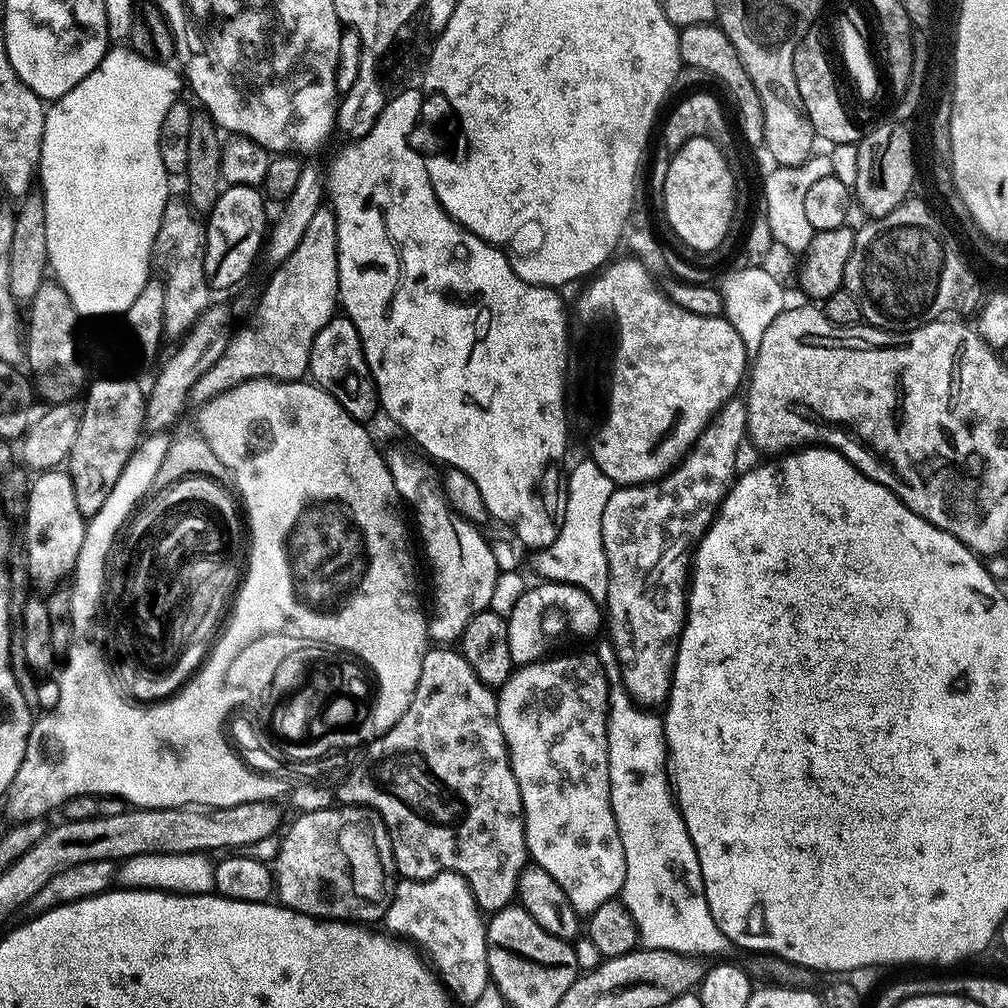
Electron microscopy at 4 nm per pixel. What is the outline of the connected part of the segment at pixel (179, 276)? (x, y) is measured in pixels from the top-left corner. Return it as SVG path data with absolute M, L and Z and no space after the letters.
M169 199L166 210L162 210L162 222L158 226L156 241L152 247L155 267L160 268L166 302L164 303L164 334L170 341L179 341L200 320L200 315L213 303L214 289L208 282L208 274L204 265L204 247L206 246L206 224L197 213L183 199Z

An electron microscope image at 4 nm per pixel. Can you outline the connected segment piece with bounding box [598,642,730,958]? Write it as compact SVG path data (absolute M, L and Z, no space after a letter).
M604 642L604 645L601 648L598 648L598 655L600 661L604 664L604 672L608 675L608 683L611 685L608 690L608 761L610 762L610 786L612 789L610 790L610 802L612 803L612 809L614 810L614 818L618 822L618 834L622 838L622 850L626 854L626 878L624 879L624 885L622 886L622 890L620 891L619 899L622 901L624 905L624 909L628 911L629 915L632 916L633 923L636 924L636 935L638 937L639 943L643 945L645 948L657 948L658 950L666 950L667 952L676 952L679 956L686 956L689 958L705 958L704 956L716 956L712 958L720 958L724 951L727 948L730 948L730 942L724 937L722 934L722 930L718 930L718 926L714 922L714 918L710 918L710 910L708 909L708 903L706 902L706 894L704 893L704 883L702 882L702 870L700 869L700 863L698 862L698 854L694 850L694 842L690 842L690 834L686 830L686 822L682 818L682 814L680 813L680 806L676 803L676 797L672 790L672 785L668 782L668 747L664 744L664 722L663 719L659 715L656 716L655 711L649 710L647 707L641 706L638 701L628 692L628 689L624 687L623 683L621 683L621 674L620 674L620 665L616 660L616 650L612 647L611 643Z

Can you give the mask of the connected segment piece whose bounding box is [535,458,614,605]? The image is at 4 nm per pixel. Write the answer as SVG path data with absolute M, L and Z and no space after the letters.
M591 458L580 460L572 468L572 473L566 476L566 495L562 500L562 519L560 530L556 534L556 541L547 548L537 551L536 568L541 572L541 577L557 584L572 584L580 588L594 602L603 605L608 599L608 563L606 562L606 550L602 546L602 510L606 510L606 502L610 502L610 494L614 491L612 479Z

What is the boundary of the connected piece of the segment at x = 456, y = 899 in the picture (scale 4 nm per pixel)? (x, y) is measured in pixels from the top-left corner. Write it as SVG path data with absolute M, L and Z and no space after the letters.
M439 872L429 880L401 879L399 883L391 889L383 927L388 927L393 937L411 941L430 961L444 988L471 1006L490 983L486 920L476 906L476 896L456 872Z

